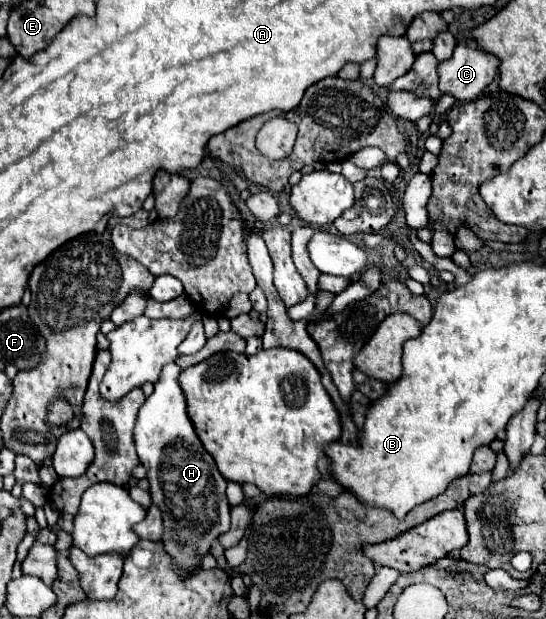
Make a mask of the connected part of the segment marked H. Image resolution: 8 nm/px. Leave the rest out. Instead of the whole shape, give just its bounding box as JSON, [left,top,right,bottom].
[135,363,229,573]

